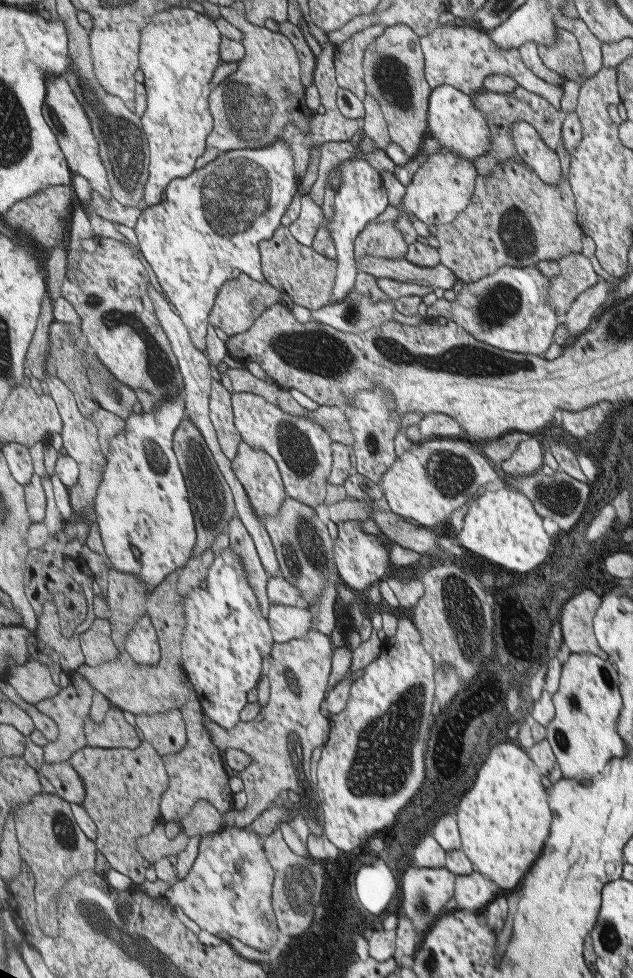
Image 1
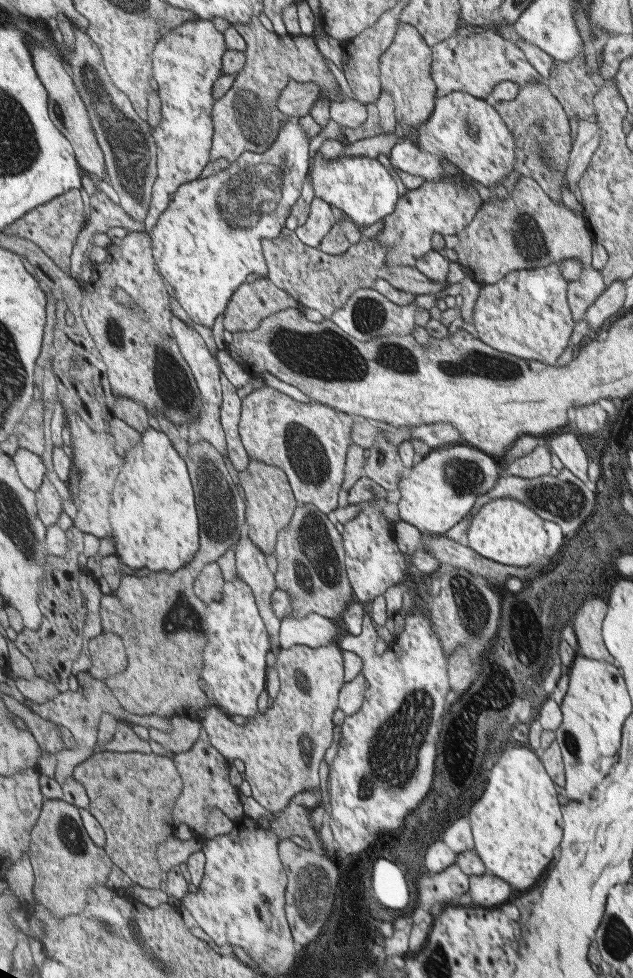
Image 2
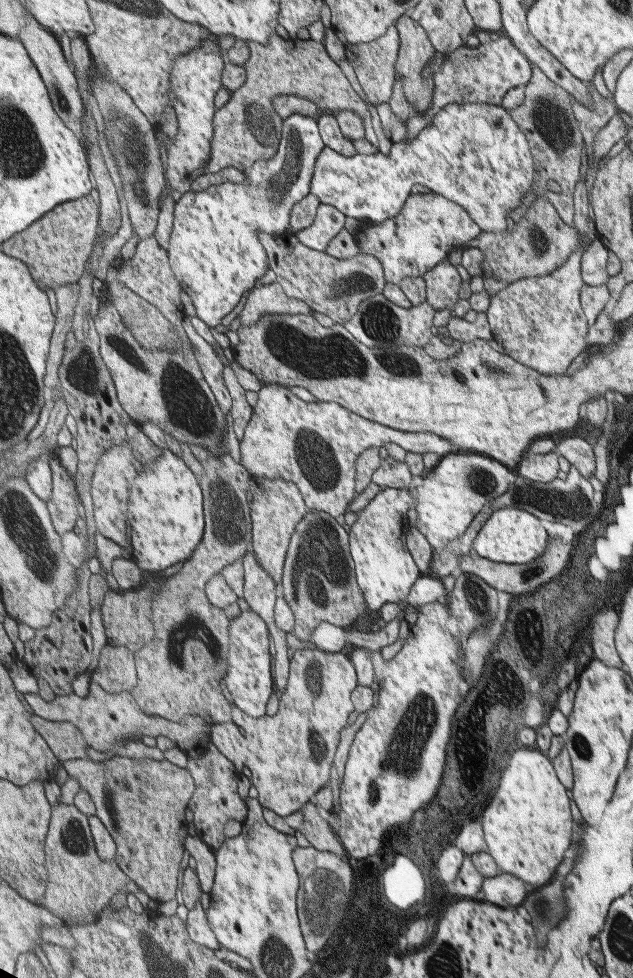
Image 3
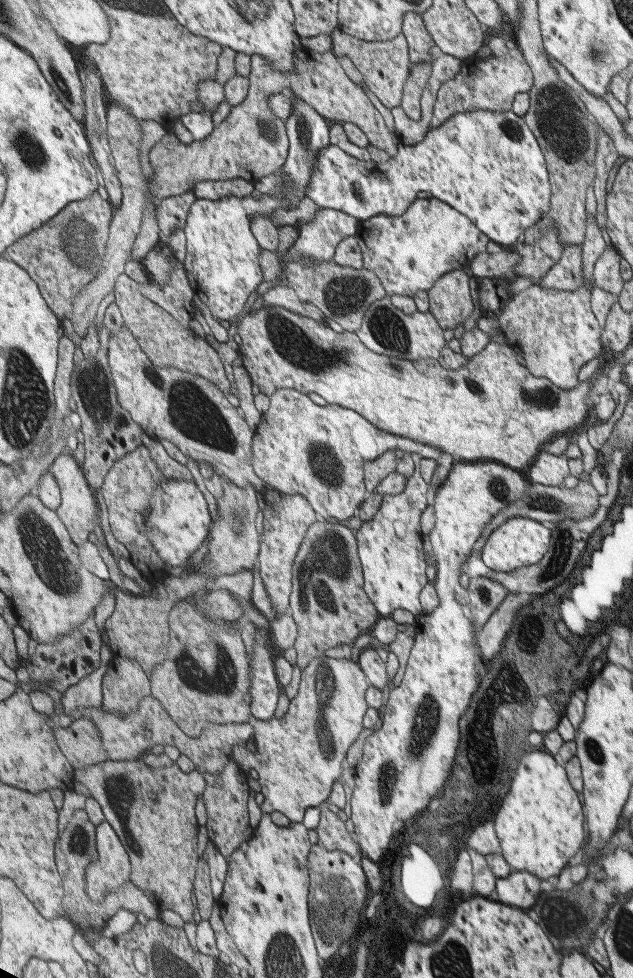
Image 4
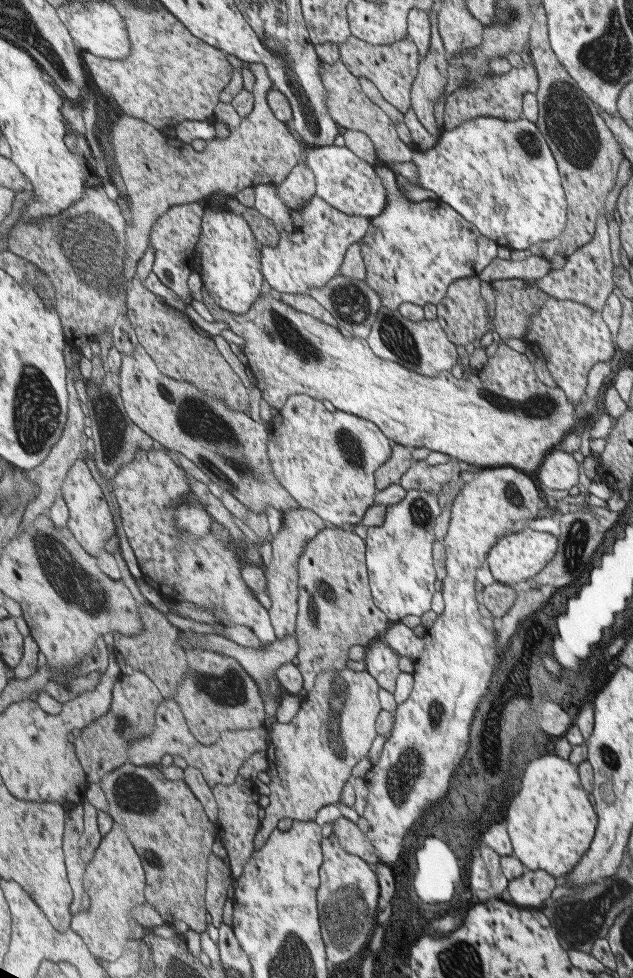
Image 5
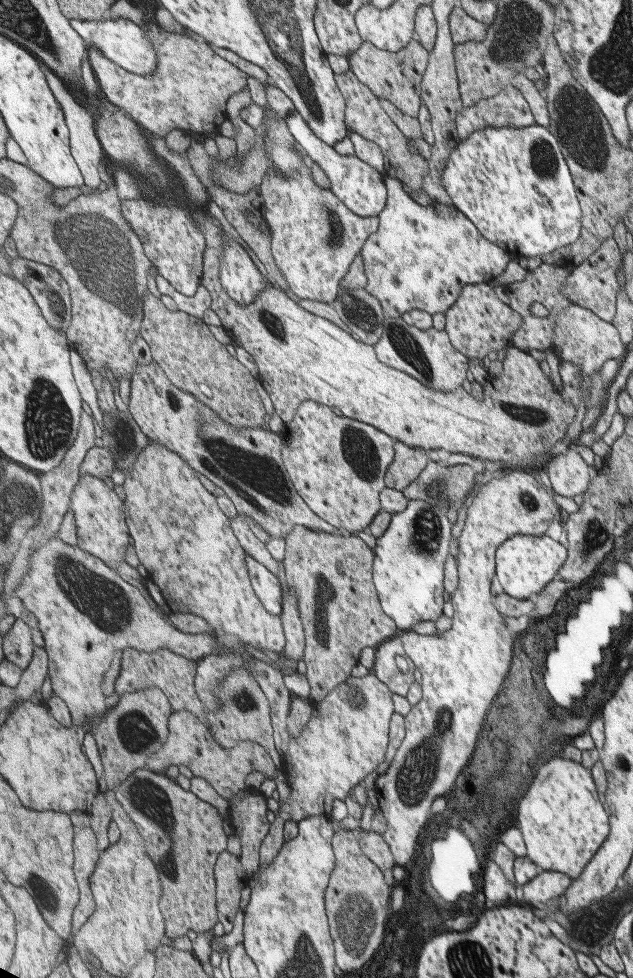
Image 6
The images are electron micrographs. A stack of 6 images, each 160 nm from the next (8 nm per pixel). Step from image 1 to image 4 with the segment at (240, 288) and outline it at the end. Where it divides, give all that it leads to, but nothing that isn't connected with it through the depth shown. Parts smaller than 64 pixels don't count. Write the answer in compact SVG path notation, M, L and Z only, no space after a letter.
M288 284L271 287L262 297L264 306L285 307L318 321L322 321L325 316L324 312L316 304L302 301L297 291Z

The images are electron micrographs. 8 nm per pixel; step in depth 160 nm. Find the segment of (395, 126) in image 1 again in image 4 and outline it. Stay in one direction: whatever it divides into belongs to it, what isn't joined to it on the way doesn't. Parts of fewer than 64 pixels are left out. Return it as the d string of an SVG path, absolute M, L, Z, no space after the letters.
M407 12L401 31L407 37L409 43L409 58L411 64L423 64L432 62L431 48L433 48L433 38L423 22L423 16L417 12Z

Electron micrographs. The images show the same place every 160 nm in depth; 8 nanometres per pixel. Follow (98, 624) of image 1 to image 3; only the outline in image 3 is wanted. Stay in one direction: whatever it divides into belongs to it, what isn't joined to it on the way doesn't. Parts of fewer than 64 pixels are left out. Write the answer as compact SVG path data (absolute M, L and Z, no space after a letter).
M105 645L92 680L107 692L121 693L139 684L135 652L123 646Z

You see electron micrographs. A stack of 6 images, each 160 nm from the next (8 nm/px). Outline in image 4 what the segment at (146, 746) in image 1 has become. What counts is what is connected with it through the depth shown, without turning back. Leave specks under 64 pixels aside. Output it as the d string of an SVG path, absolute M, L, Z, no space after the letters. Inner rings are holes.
M138 758L125 761L109 759L87 769L75 770L75 775L76 780L81 782L91 796L102 804L106 820L113 825L126 846L132 858L131 884L135 884L142 891L151 888L161 912L167 909L173 910L181 914L185 922L193 921L195 907L190 898L191 893L194 893L198 862L202 858L202 847L205 842L205 830L199 826L195 818L197 800L207 786L203 772L183 773L177 762L173 766L151 767ZM150 778L156 780L163 790L153 792Z

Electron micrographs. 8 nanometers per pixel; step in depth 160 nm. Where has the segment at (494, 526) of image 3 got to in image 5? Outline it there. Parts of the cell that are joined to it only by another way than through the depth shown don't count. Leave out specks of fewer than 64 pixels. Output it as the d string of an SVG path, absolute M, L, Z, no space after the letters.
M524 527L516 533L503 536L486 554L486 561L496 582L512 588L525 587L552 558L557 551L557 538L550 533Z

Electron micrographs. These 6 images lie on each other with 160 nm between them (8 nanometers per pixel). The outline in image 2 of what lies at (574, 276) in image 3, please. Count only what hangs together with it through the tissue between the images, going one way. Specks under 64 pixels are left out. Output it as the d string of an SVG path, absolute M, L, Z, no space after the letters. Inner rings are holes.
M591 119L577 121L572 132L570 158L565 169L565 183L571 193L577 192L577 183L582 172L587 168L590 156L598 147L599 127ZM557 263L512 271L495 284L481 285L473 326L479 338L499 352L556 366L557 357L569 345L575 323L567 302L568 291L568 282L559 275Z

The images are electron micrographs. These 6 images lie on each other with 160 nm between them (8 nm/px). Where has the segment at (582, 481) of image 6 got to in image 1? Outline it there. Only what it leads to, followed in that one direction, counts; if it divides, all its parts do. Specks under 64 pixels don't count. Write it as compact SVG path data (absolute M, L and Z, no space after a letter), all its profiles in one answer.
M532 436L519 442L517 448L507 460L500 462L500 470L505 475L525 476L538 472L542 465L542 453L537 442Z

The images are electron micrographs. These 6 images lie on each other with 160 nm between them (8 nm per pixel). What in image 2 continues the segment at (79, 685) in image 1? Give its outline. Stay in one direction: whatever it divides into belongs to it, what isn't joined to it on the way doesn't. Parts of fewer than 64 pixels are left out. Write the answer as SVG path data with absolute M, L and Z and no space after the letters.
M89 672L78 673L77 675L80 682L80 687L77 691L60 692L55 698L48 700L44 704L25 699L25 706L32 712L40 718L51 720L57 725L66 727L73 734L75 742L77 742L75 749L62 749L55 753L57 763L54 778L61 786L70 776L74 776L74 771L77 769L77 766L89 760L94 755L95 747L97 746L97 736L99 736L99 722L101 722L101 716L103 714L111 714L118 722L123 720L130 724L149 726L145 722L143 715L131 714L121 704L114 690L108 688L97 676L91 675Z

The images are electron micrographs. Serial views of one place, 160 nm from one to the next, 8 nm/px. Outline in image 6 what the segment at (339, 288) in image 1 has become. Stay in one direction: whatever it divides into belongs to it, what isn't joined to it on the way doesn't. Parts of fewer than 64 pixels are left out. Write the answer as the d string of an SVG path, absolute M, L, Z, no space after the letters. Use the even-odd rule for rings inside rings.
M299 111L292 112L286 122L291 134L309 156L310 161L321 165L321 168L330 176L330 189L351 210L354 210L355 214L362 217L378 217L385 210L388 203L388 188L384 175L356 154L351 156L339 154L334 146L327 144L315 135L310 124L306 122L306 118L303 118ZM531 125L524 128L505 127L505 128L485 128L473 133L467 139L463 139L459 146L453 149L448 163L442 172L442 183L449 194L450 200L459 209L462 210L477 226L480 231L492 243L506 250L510 256L541 256L541 254L558 253L558 250L566 250L567 246L575 242L580 235L580 218L582 210L576 199L576 188L573 184L571 173L566 165L565 159L561 154L562 144L549 134L543 126Z

